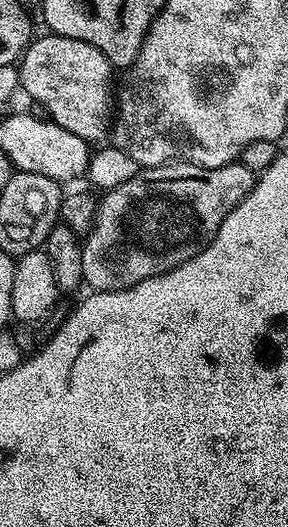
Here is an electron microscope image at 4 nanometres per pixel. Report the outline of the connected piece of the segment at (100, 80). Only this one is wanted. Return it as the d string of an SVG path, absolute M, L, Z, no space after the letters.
M50 33L39 36L28 44L27 50L20 58L19 84L23 93L27 93L33 100L43 105L52 122L63 129L67 129L74 136L81 137L88 143L102 142L101 140L111 129L111 118L113 115L113 91L109 89L109 81L113 68L111 62L95 46L87 42L77 41L76 38L61 37Z

